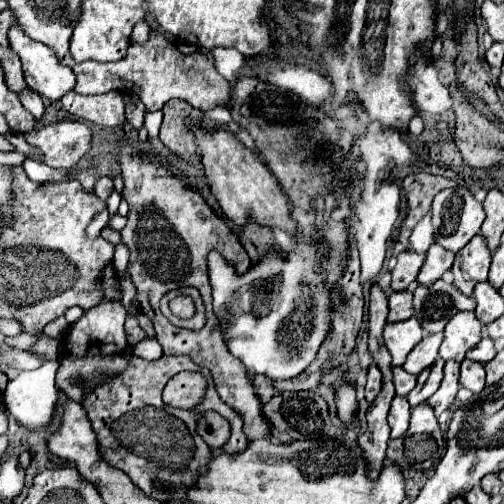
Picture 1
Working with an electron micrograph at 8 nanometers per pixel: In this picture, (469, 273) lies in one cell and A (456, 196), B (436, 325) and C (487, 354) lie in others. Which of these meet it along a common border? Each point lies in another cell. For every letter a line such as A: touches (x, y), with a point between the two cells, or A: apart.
A: touches (467, 243)
B: touches (459, 290)
C: apart

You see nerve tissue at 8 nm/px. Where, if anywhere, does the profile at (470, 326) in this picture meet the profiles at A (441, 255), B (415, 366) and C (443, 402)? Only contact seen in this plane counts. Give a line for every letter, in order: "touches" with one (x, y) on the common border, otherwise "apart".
A: apart
B: touches (440, 344)
C: touches (453, 359)

